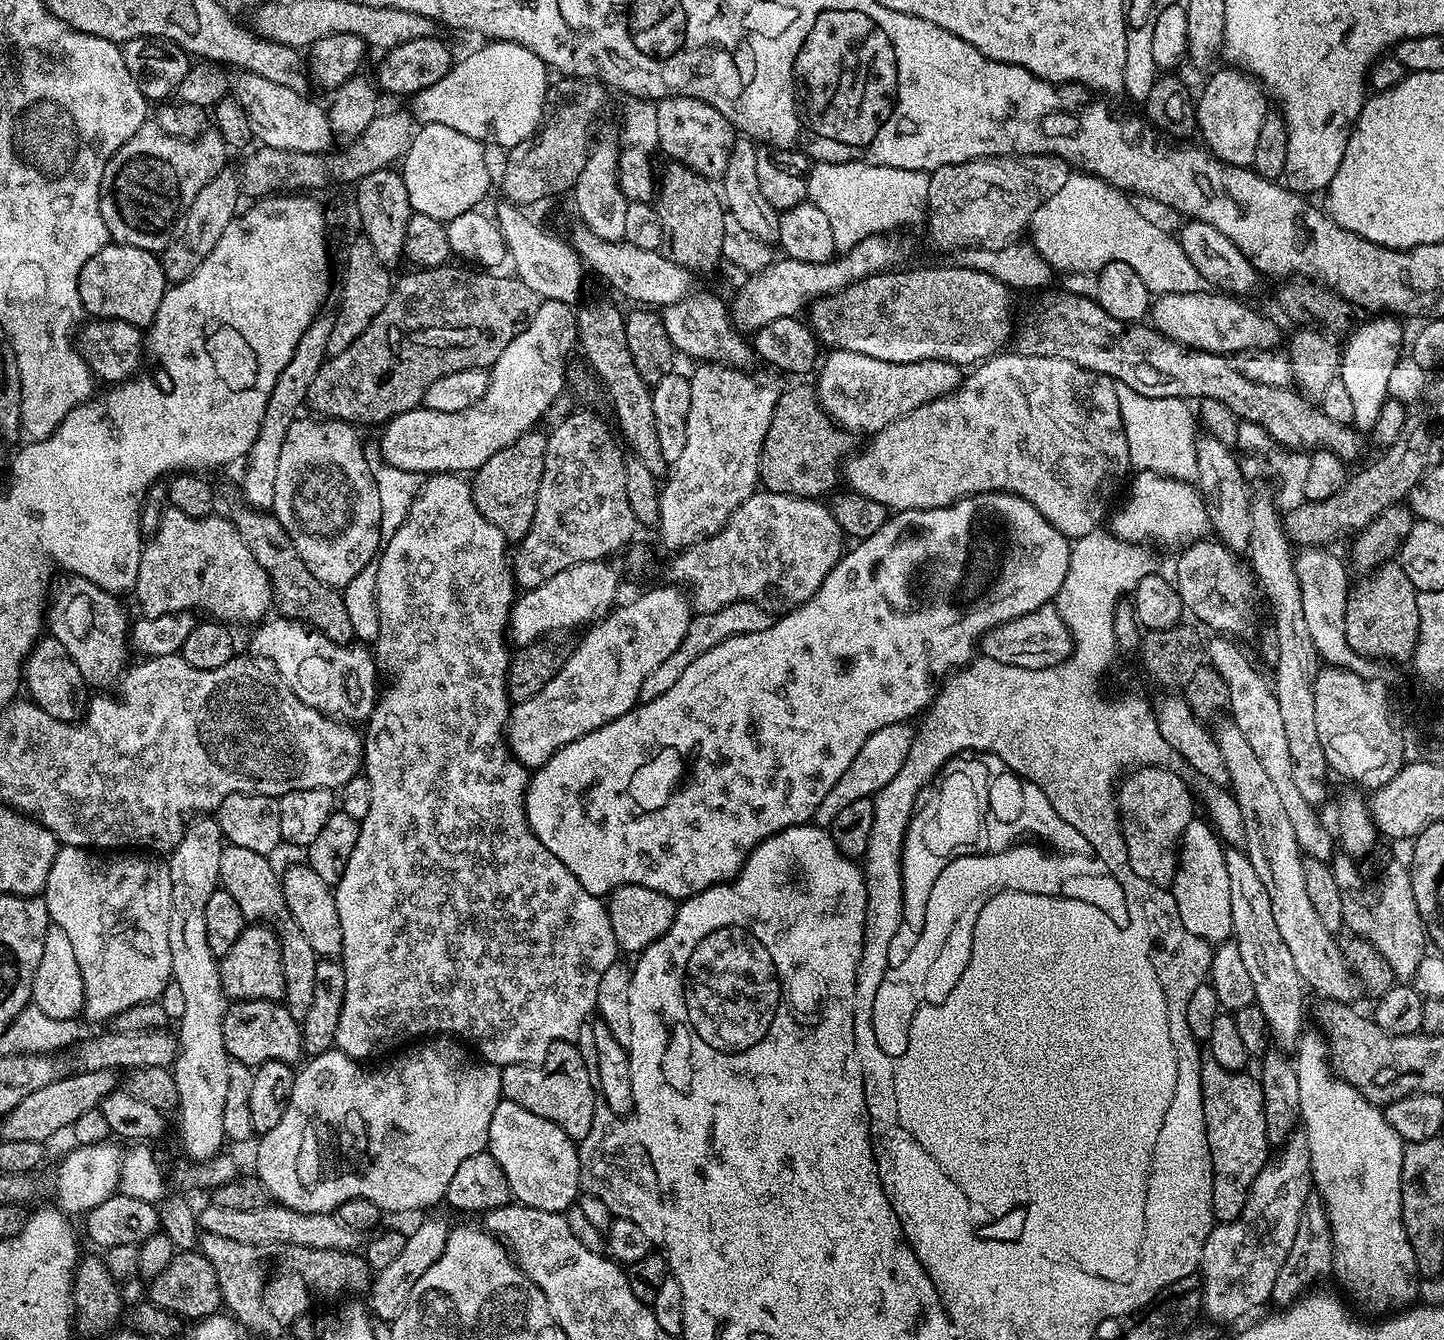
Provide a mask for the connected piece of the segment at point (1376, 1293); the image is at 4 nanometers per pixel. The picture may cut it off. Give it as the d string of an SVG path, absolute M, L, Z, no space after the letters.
M1305 1031L1299 1039L1298 1049L1294 1054L1296 1073L1298 1074L1298 1102L1300 1103L1300 1124L1304 1137L1308 1139L1310 1150L1310 1162L1312 1163L1312 1182L1315 1191L1321 1200L1324 1201L1324 1209L1328 1212L1328 1221L1332 1227L1332 1272L1336 1280L1356 1300L1364 1300L1368 1308L1388 1308L1384 1310L1403 1310L1413 1303L1416 1296L1416 1287L1422 1283L1421 1277L1416 1271L1416 1259L1414 1250L1408 1241L1406 1226L1402 1218L1402 1158L1404 1157L1405 1141L1386 1122L1383 1111L1377 1105L1372 1104L1354 1086L1347 1081L1337 1077L1328 1059L1328 1041L1324 1039L1319 1031Z

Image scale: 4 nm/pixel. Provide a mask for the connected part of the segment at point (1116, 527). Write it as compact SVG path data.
M1137 471L1127 488L1128 497L1125 498L1124 505L1117 512L1115 509L1110 516L1110 531L1113 536L1129 542L1153 540L1156 544L1179 549L1209 535L1208 511L1195 483L1160 476L1157 472Z

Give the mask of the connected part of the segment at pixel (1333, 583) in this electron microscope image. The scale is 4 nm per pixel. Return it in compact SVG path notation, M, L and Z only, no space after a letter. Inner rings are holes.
M1308 546L1295 553L1296 573L1302 590L1302 610L1306 613L1306 626L1310 629L1310 638L1314 638L1314 646L1318 650L1321 661L1327 665L1352 669L1356 673L1365 671L1365 657L1357 654L1348 645L1344 633L1344 611L1348 605L1350 583L1344 573L1344 564L1336 556L1327 556L1320 546Z

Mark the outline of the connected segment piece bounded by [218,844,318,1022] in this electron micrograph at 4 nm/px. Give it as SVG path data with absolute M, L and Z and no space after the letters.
M228 844L222 850L222 858L218 858L220 871L219 887L225 888L238 902L238 910L242 910L245 921L259 922L272 929L280 939L282 950L282 974L286 978L286 990L283 1003L288 1005L290 1014L303 1022L314 998L314 970L318 959L314 946L310 946L306 934L298 930L298 922L290 914L284 901L284 885L278 872L272 869L271 859L258 854L254 850L246 850L246 846Z

